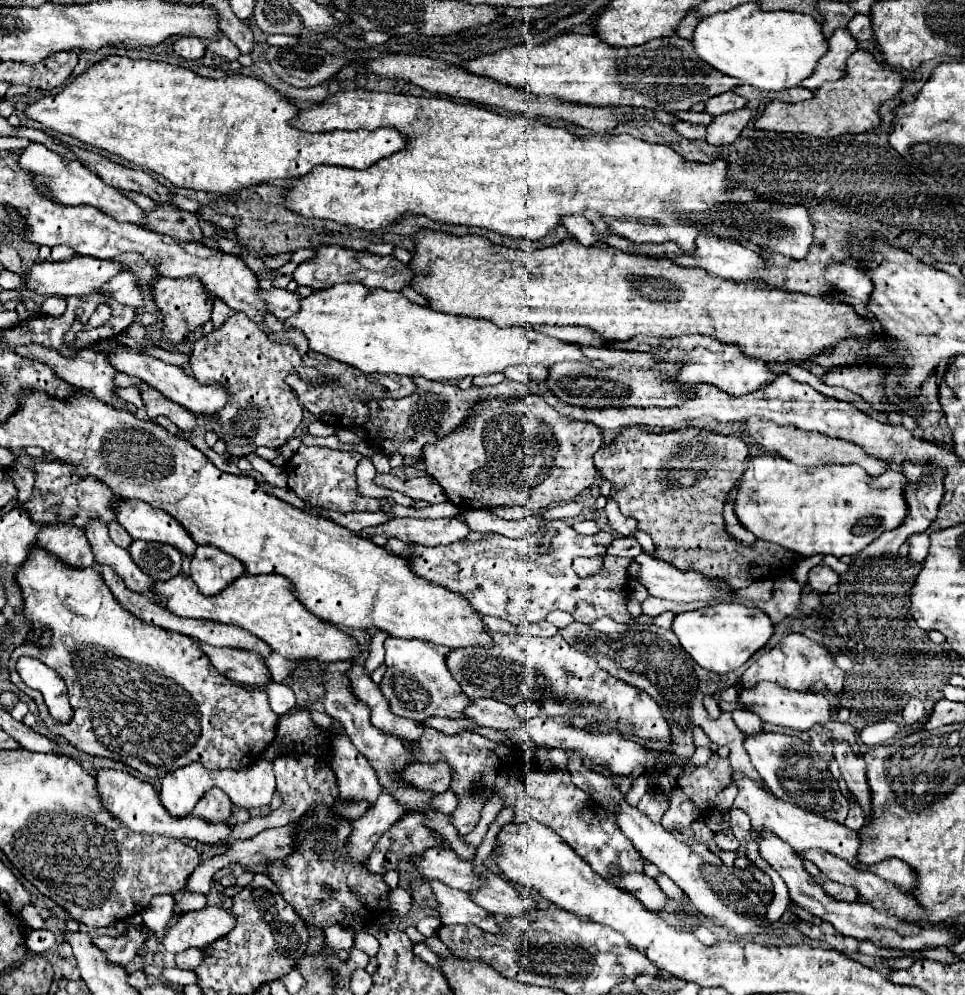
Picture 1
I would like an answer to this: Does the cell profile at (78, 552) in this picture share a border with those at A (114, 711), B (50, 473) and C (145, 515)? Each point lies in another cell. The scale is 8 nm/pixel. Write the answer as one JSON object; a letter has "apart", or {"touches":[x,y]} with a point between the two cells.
{"A":{"touches":[61,560]},"B":{"touches":[66,523]},"C":"apart"}

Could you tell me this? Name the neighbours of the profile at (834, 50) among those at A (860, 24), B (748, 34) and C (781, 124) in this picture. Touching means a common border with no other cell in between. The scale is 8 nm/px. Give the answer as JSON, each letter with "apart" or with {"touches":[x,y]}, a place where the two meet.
{"A":{"touches":[850,34]},"B":{"touches":[816,62]},"C":{"touches":[840,76]}}

